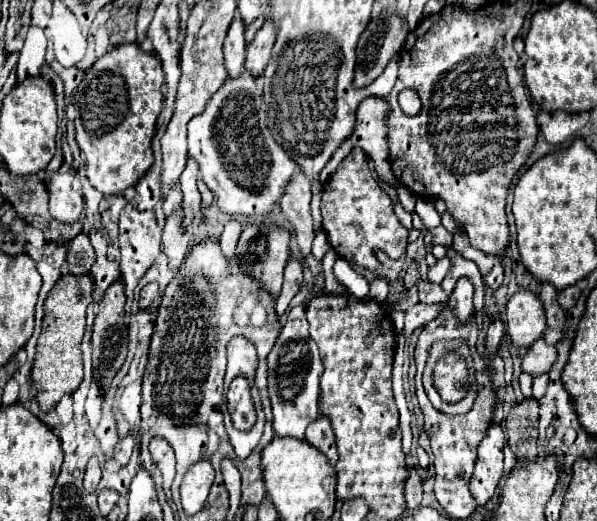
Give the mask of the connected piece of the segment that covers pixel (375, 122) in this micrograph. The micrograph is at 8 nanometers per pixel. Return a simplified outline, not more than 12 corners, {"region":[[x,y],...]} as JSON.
{"region":[[360,102],[356,130],[334,152],[320,172],[322,182],[338,168],[354,146],[374,162],[378,180],[392,188],[386,142],[388,102]]}

